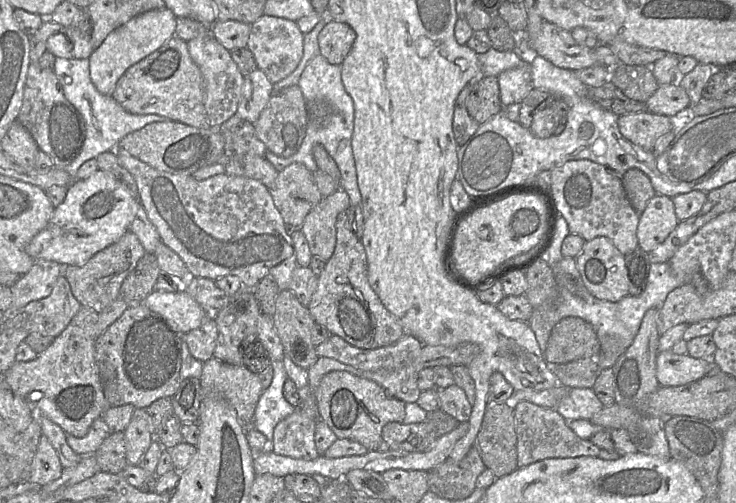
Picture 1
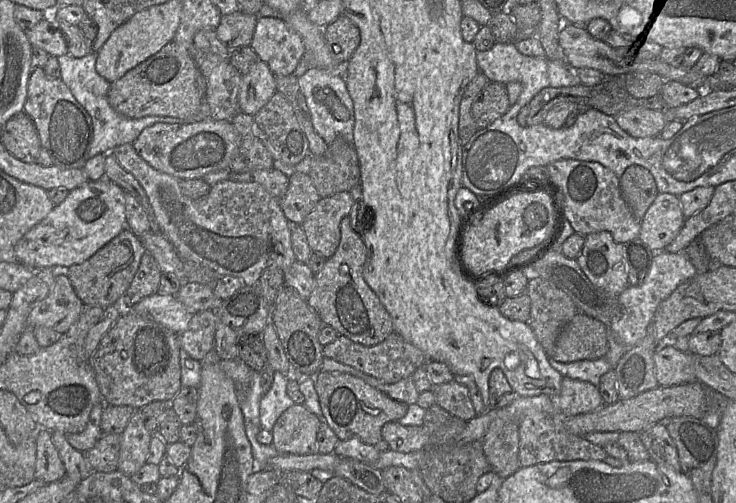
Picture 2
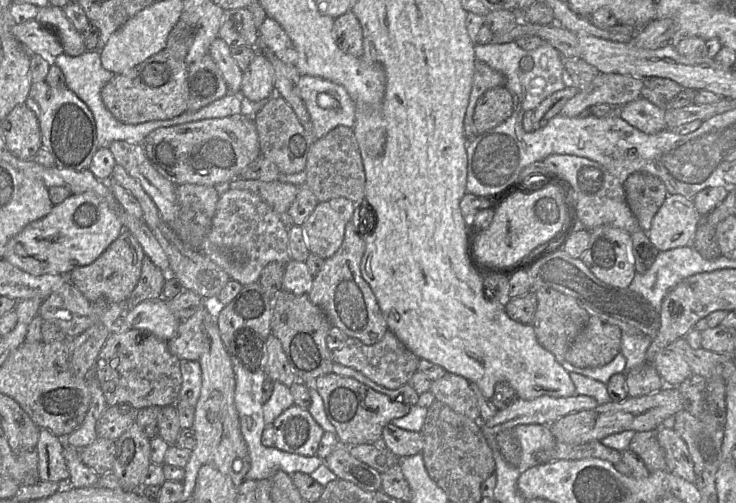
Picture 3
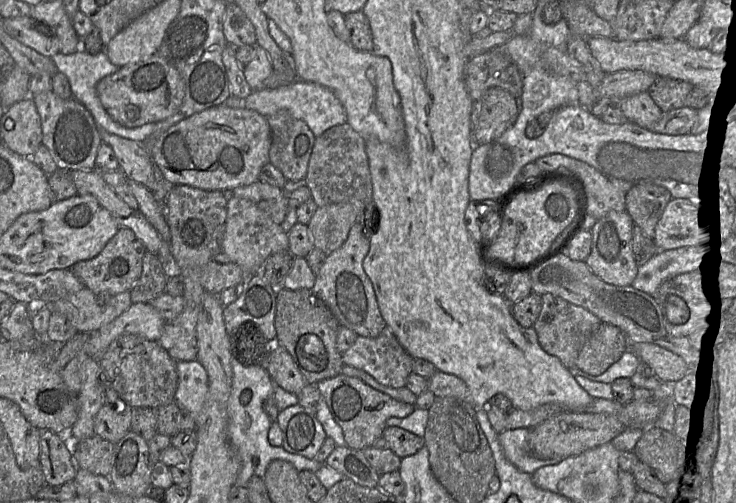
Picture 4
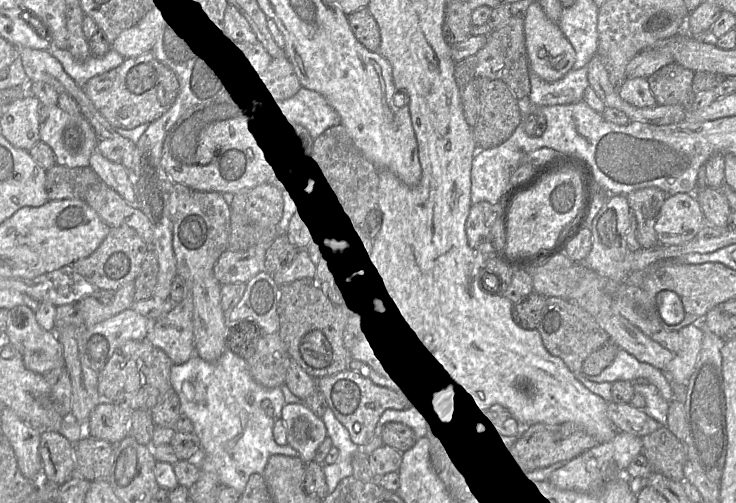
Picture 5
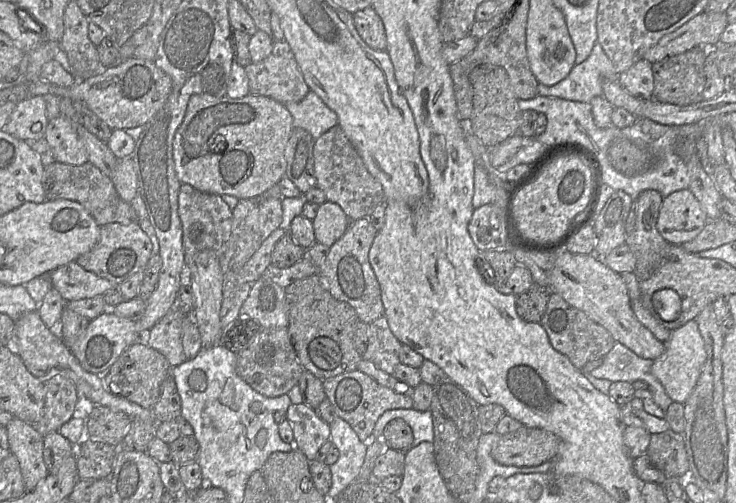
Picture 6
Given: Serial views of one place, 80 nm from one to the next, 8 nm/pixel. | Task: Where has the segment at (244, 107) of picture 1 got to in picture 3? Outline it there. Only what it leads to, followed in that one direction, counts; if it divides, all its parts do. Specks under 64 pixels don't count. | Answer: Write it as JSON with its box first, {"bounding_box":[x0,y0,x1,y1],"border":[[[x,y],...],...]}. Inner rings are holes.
{"bounding_box":[240,51,275,102],"border":[[[257,51],[245,71],[243,71],[240,95],[257,102],[269,99],[275,93],[274,71],[267,57]]]}

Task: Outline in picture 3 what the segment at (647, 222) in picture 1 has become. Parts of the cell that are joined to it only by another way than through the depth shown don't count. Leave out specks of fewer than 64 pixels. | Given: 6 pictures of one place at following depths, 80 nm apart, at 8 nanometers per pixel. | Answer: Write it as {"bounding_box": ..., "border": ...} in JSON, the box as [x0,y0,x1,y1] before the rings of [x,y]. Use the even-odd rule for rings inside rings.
{"bounding_box":[647,194,700,252],"border":[[[668,194],[654,216],[647,236],[659,252],[688,246],[695,235],[700,216],[689,198]]]}

